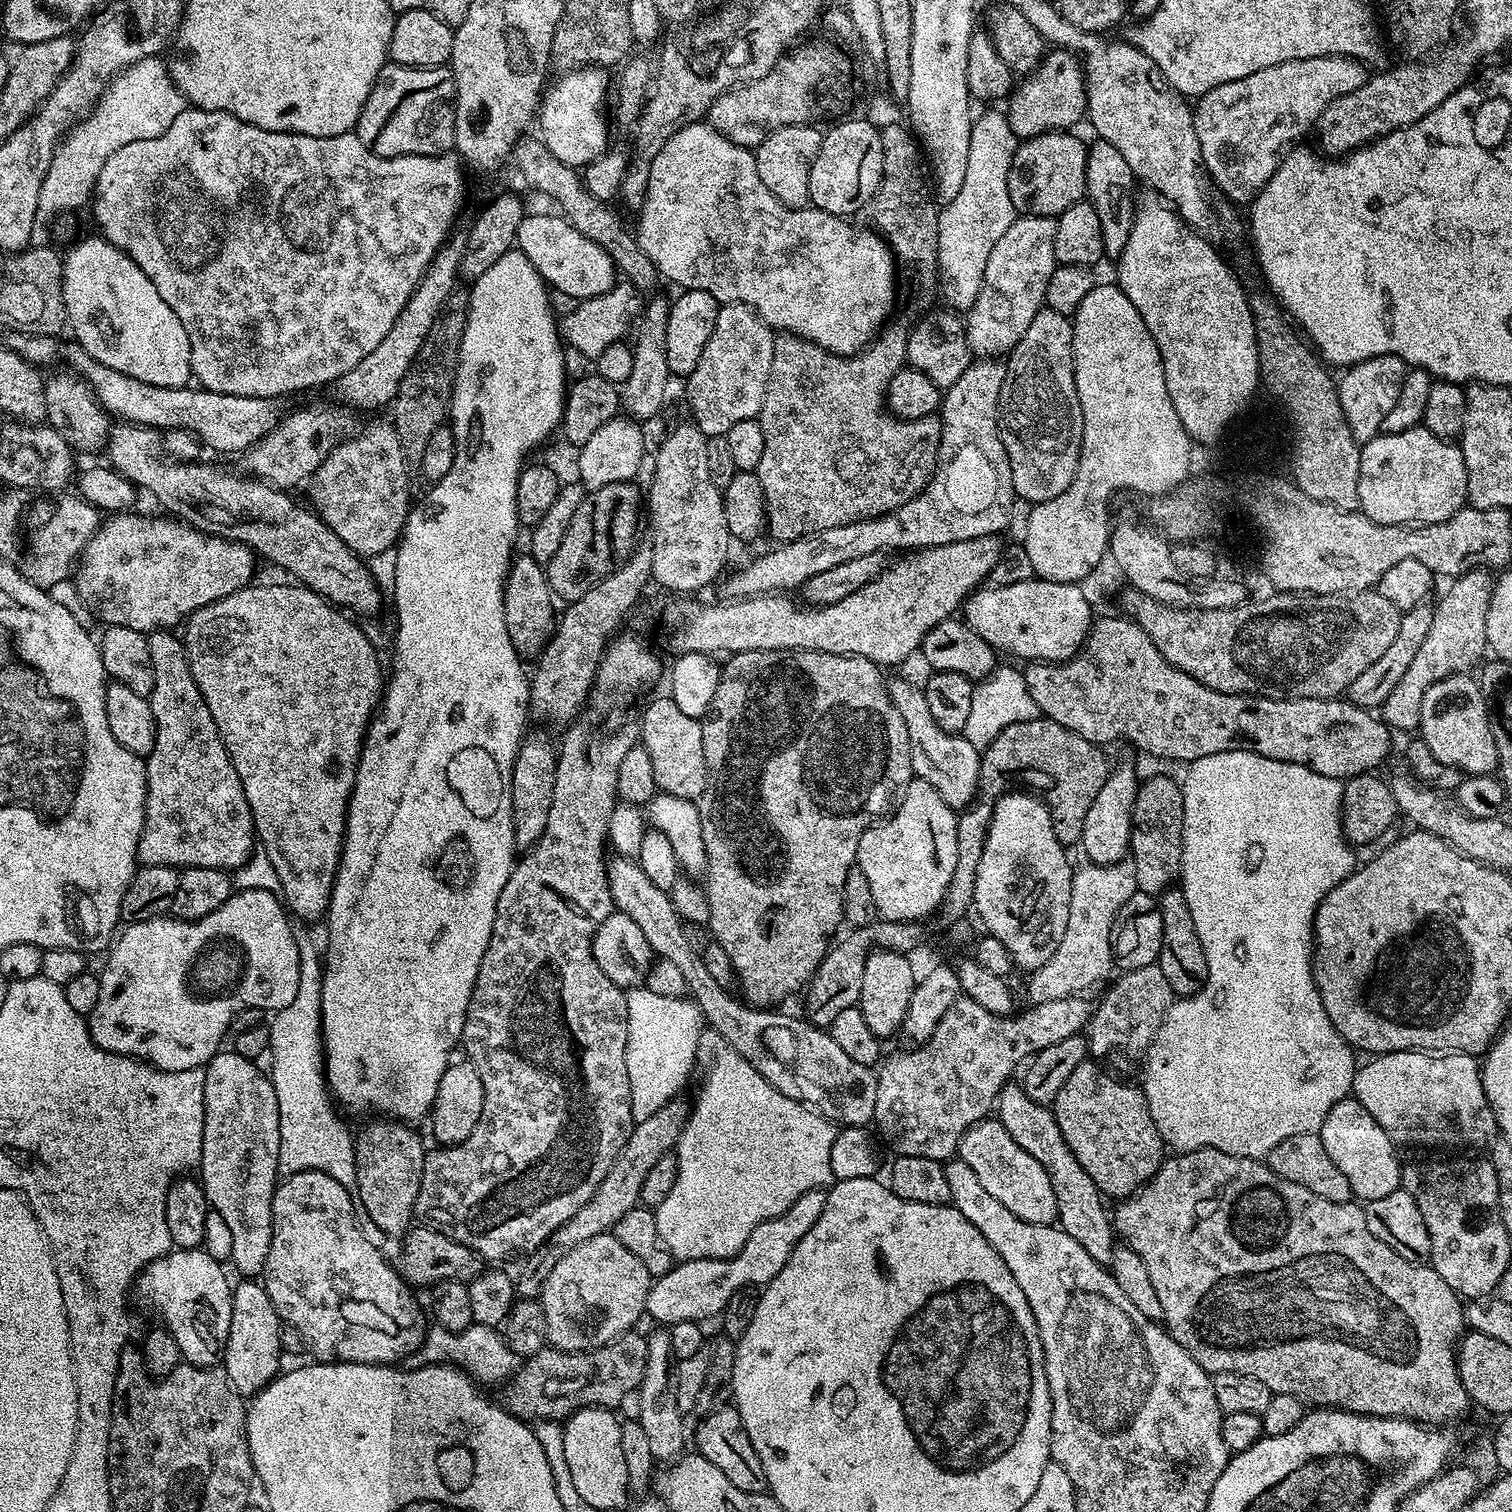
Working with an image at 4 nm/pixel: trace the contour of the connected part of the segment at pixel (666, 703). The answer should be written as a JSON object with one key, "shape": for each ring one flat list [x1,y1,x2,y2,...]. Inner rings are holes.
{"shape":[[667,695,652,700,644,708,644,717,638,720,638,736,646,754,650,754,650,763,654,766,654,782,657,789,665,796,677,796,696,802,704,792,708,771,702,754,702,726,700,720,690,714,682,714,678,706]]}

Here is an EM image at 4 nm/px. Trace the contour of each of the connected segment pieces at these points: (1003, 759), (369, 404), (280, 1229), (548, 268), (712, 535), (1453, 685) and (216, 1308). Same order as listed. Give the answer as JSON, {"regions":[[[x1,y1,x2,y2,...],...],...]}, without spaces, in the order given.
{"regions":[[[1037,718,1006,726,988,748,980,754,980,786,976,799,957,815,958,866,954,866,954,878,946,890,938,909,938,917,944,926,955,920,963,920,974,904,976,867,988,822,992,819,992,806,1009,790,1024,786,1029,780,1036,788,1044,788,1042,799,1052,819,1052,829,1062,845,1079,844,1086,812,1106,782,1110,764,1104,757,1105,749,1091,744,1086,738,1058,726,1058,722]],[[459,230,453,231,449,235,441,248,434,254,430,266,424,271,424,277,410,294,406,306,402,306,402,314,398,314,398,318,394,318,392,332,386,334,386,338,382,338,382,342,378,342,378,346,374,350,370,350,370,354,366,354,366,358,362,358,362,362,358,362,358,366,354,366,354,370,342,374,335,380,334,389,336,388,337,394,341,396,339,399,349,409,387,409,391,405,393,398,398,394,398,386,402,382,402,378,406,378,406,370,410,370,410,362,414,362,414,354,418,354,418,350,422,350,422,342,426,342,426,334,430,334,430,326,434,326,434,318,438,318,438,314,443,310,446,298,450,298,450,294,457,291,458,269,464,253,464,237,465,233,459,232]],[[306,1170,305,1172,294,1172,285,1175,283,1179,277,1183,276,1193,274,1194,274,1202,272,1203,272,1221,274,1222,274,1230,270,1238,270,1254,266,1254,266,1266,262,1273,262,1283,266,1294,270,1298,270,1302,274,1302,274,1310,279,1314,281,1321,287,1327,298,1330,300,1337,304,1339,304,1348,312,1351,317,1361,325,1364,390,1364,395,1365,402,1362,414,1350,418,1350,424,1341,426,1331,426,1323,424,1324,424,1316,426,1320,426,1312,420,1309,420,1304,416,1301,413,1289,407,1280,396,1271,395,1267,383,1255,381,1249,374,1246,374,1242,366,1239,366,1234,360,1228,360,1220,358,1219,358,1208,354,1203,353,1193,348,1192,342,1182,338,1182,334,1178,330,1178,330,1174,325,1172,315,1172,314,1170]],[[544,212,537,216,526,214,522,218,522,226,518,226,515,247,526,254,549,289,574,294,577,302,606,294,618,281,616,263,602,246,590,242,586,234,578,234,578,230,574,230,574,226,563,215,555,215,547,216]],[[687,422,672,428,656,452,656,469,652,485,646,488,646,524,652,527,652,580,669,588,672,594,700,592,707,584,721,579,720,571,728,560,730,535,726,524,726,510,721,489,714,486,709,472,707,440,696,423]],[[1468,674,1447,676,1429,686,1422,698,1418,736,1430,746,1438,762,1454,766,1461,774,1487,776,1497,771,1498,746,1494,746,1484,694,1479,683,1470,677]],[[181,1248,169,1251,168,1255,150,1262,139,1276,136,1277,135,1291,140,1291,144,1300,149,1300,156,1307,156,1312,161,1316,163,1327,170,1330,170,1334,178,1342,181,1357,188,1362,203,1361,208,1348,212,1352,219,1353,222,1345,228,1337,230,1326,230,1314,232,1313,232,1289,224,1277,225,1265,221,1261,210,1258,210,1254,200,1248]]]}

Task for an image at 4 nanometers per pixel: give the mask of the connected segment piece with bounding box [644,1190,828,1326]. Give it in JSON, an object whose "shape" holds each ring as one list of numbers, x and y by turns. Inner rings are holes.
{"shape":[[817,1190,802,1194,790,1210,786,1210,778,1218,770,1218,762,1222,762,1226,754,1226,754,1234,732,1257,706,1258,705,1260,690,1260,673,1263,672,1269,664,1276,655,1277,654,1283,648,1289,645,1313,657,1320,657,1325,671,1326,678,1322,704,1322,707,1316,719,1317,723,1313,726,1302,734,1294,749,1286,769,1284,786,1266,790,1254,794,1254,794,1246,802,1242,806,1230,818,1222,822,1210,828,1201,827,1191]]}

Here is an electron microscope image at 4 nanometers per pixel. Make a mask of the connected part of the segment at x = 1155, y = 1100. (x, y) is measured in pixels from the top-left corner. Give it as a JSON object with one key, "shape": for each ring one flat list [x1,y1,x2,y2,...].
{"shape":[[1253,752,1210,754,1191,761,1187,768,1188,773,1182,779,1184,821,1180,827,1182,854,1178,884,1186,894,1186,906,1190,906,1190,915,1194,917,1194,930,1198,930,1198,942,1202,942,1202,950,1206,954,1208,975,1204,978,1204,985,1194,995,1173,999,1168,1007,1162,1026,1158,1026,1146,1049,1148,1061,1144,1064,1142,1091,1150,1118,1154,1118,1154,1126,1158,1126,1158,1134,1173,1153,1217,1148,1226,1154,1264,1160,1274,1146,1294,1138,1294,1134,1319,1133,1322,1122,1326,1122,1326,1114,1351,1093,1356,1077,1357,1053,1334,1030,1334,1022,1330,1022,1330,1014,1326,1014,1326,1006,1322,1006,1322,998,1312,977,1312,923,1318,906,1322,898,1338,886,1338,882,1345,880,1358,867,1358,859,1352,853,1355,852,1353,845,1345,838,1344,824,1340,821,1340,813,1344,810,1344,786,1341,781,1326,778,1326,774,1318,774,1304,764,1282,762]]}

